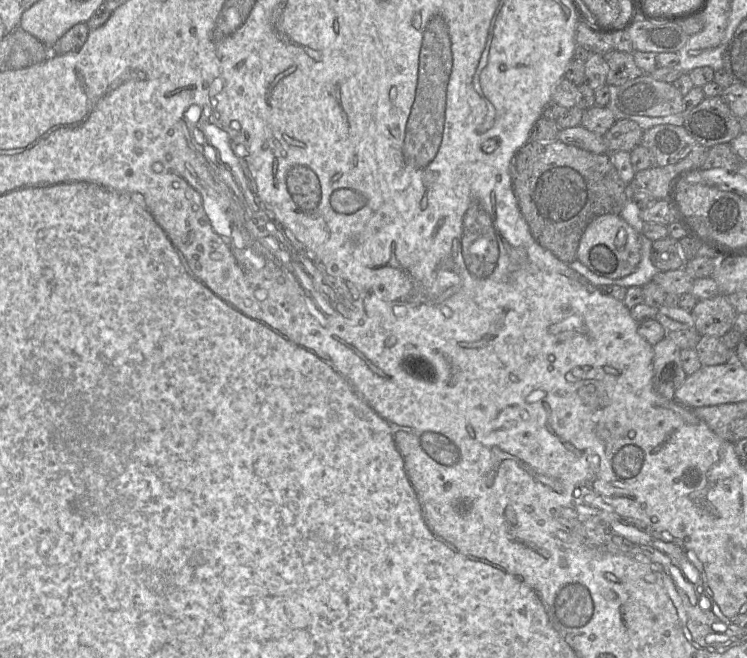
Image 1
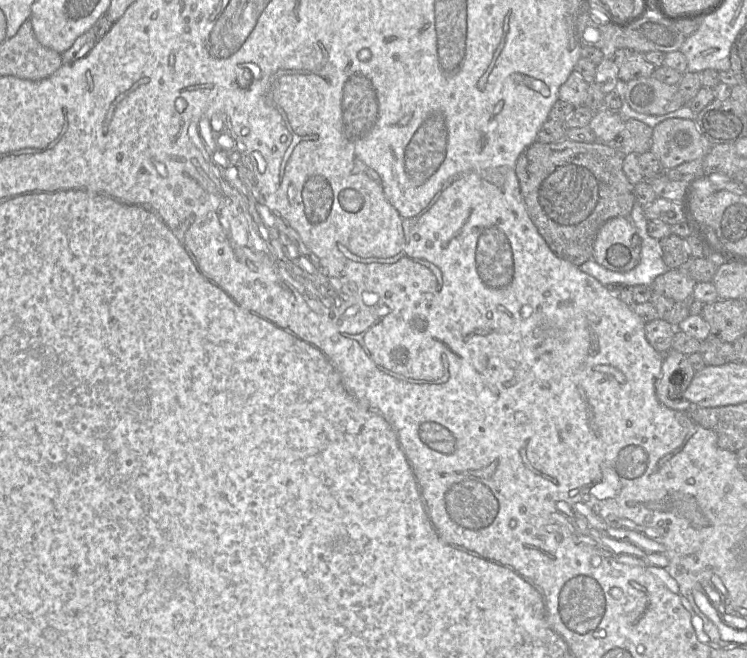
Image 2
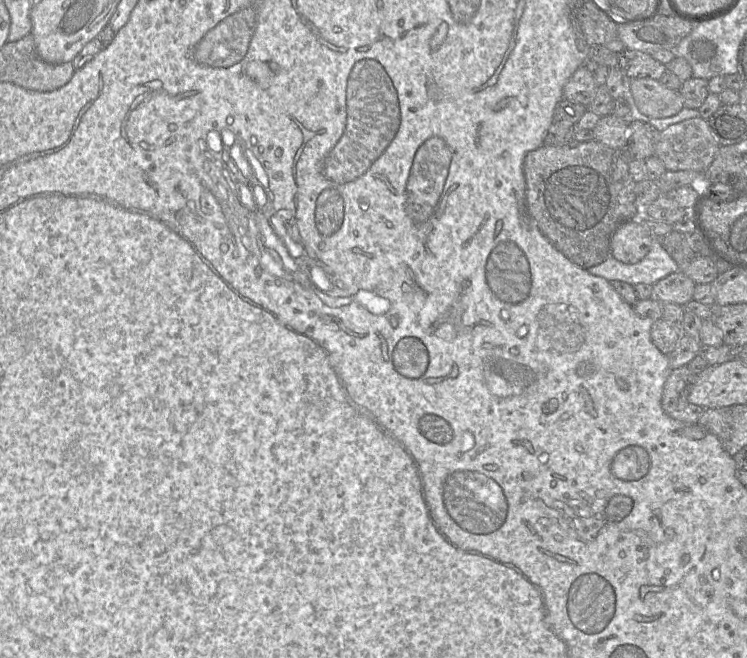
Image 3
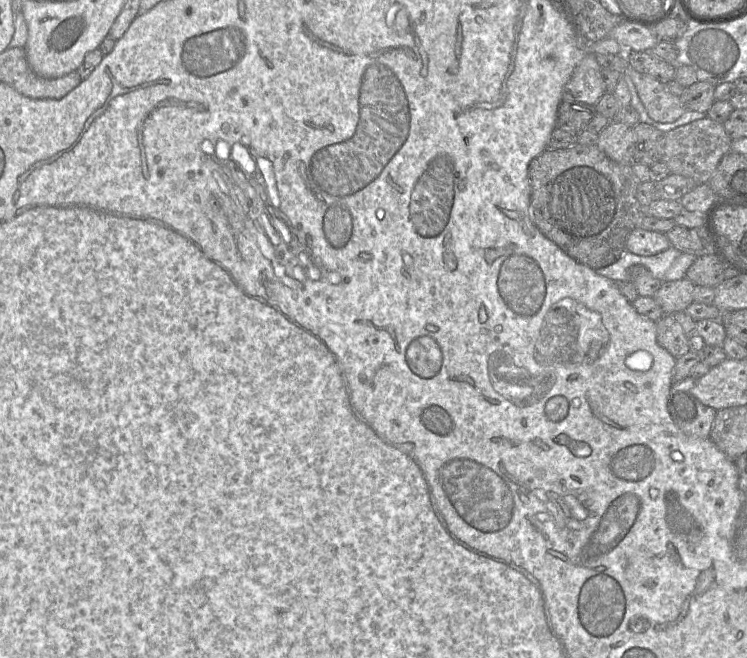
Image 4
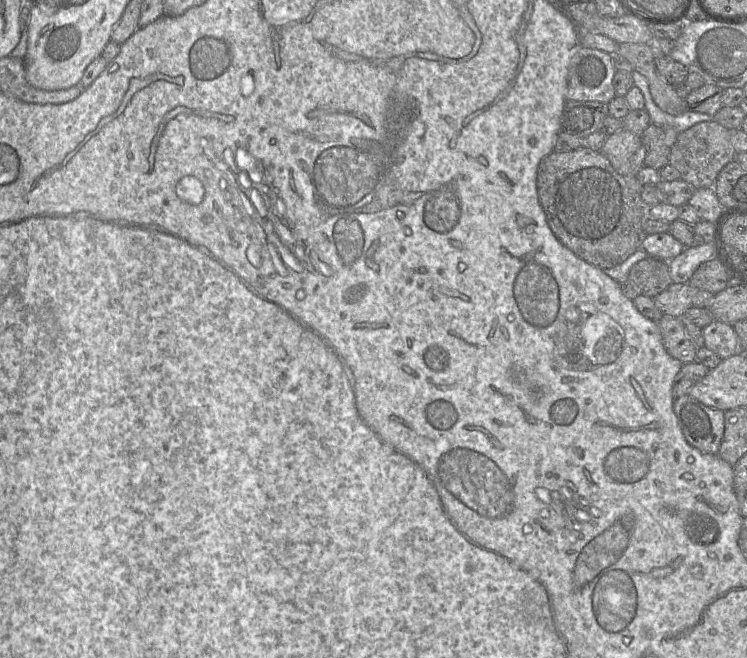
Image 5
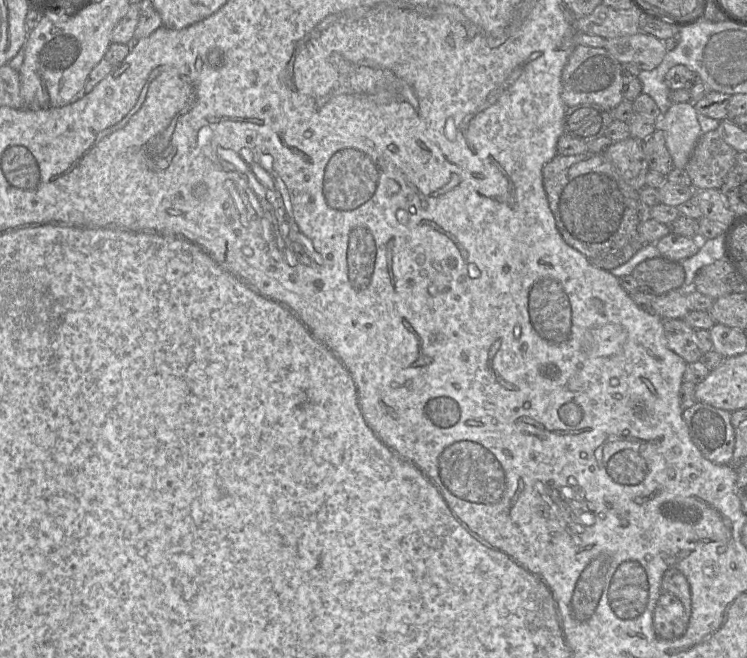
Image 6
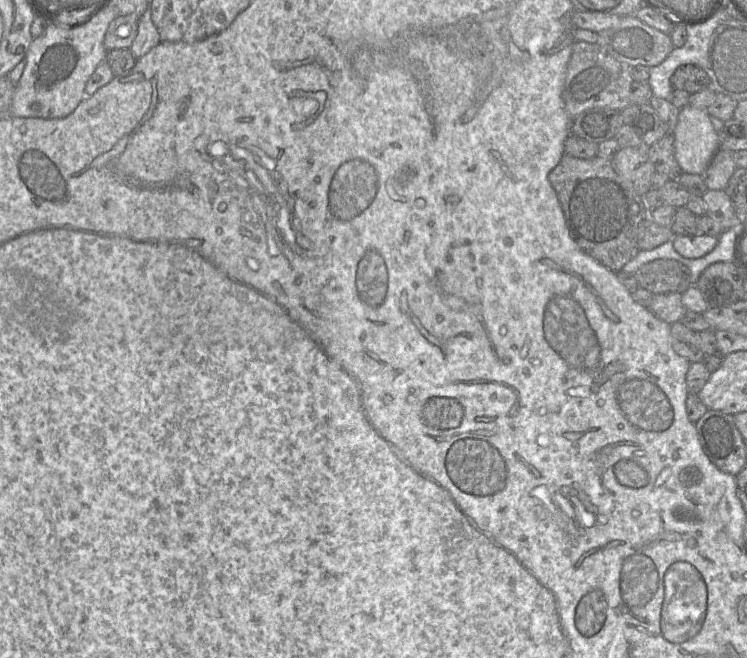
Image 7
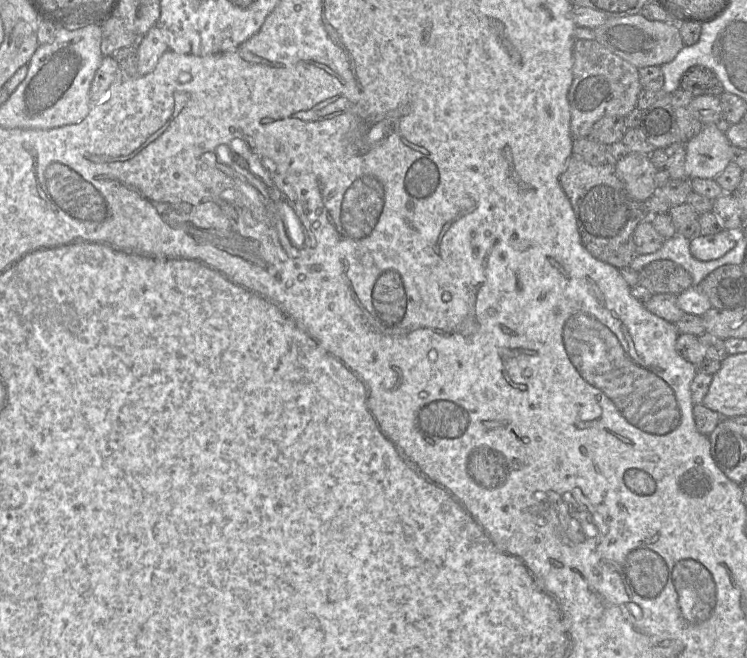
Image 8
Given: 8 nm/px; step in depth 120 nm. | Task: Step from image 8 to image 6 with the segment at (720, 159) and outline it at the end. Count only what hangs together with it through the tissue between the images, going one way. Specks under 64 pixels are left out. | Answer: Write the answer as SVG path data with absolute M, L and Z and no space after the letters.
M694 103L671 104L661 119L656 121L656 129L661 129L665 133L666 147L673 160L674 168L684 169L702 134Z

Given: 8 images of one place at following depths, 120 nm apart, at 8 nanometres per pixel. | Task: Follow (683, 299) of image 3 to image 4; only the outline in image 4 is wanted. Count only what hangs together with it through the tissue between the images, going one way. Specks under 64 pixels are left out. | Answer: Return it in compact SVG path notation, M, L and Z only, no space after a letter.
M686 277L666 281L662 282L653 298L664 312L664 315L671 315L675 312L685 311L694 302L694 289L695 285Z

